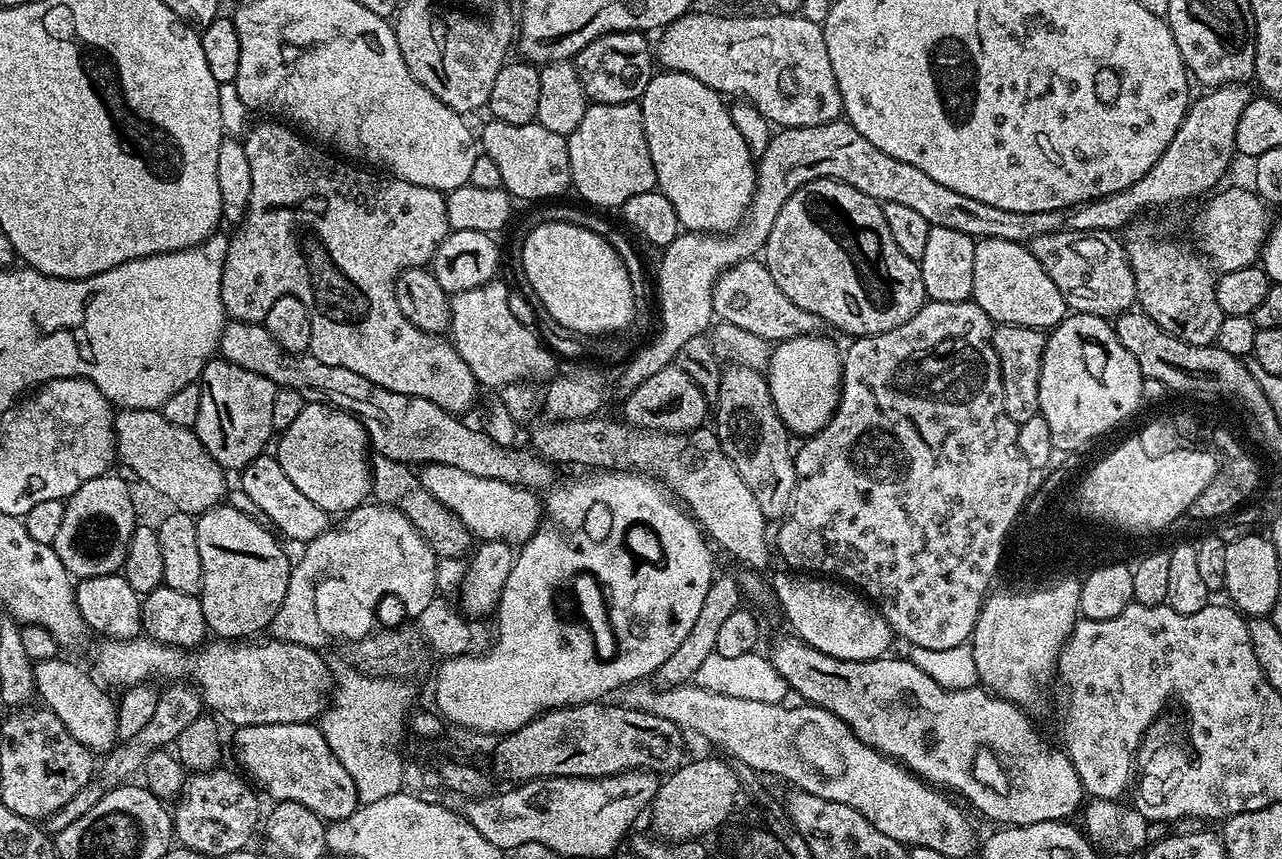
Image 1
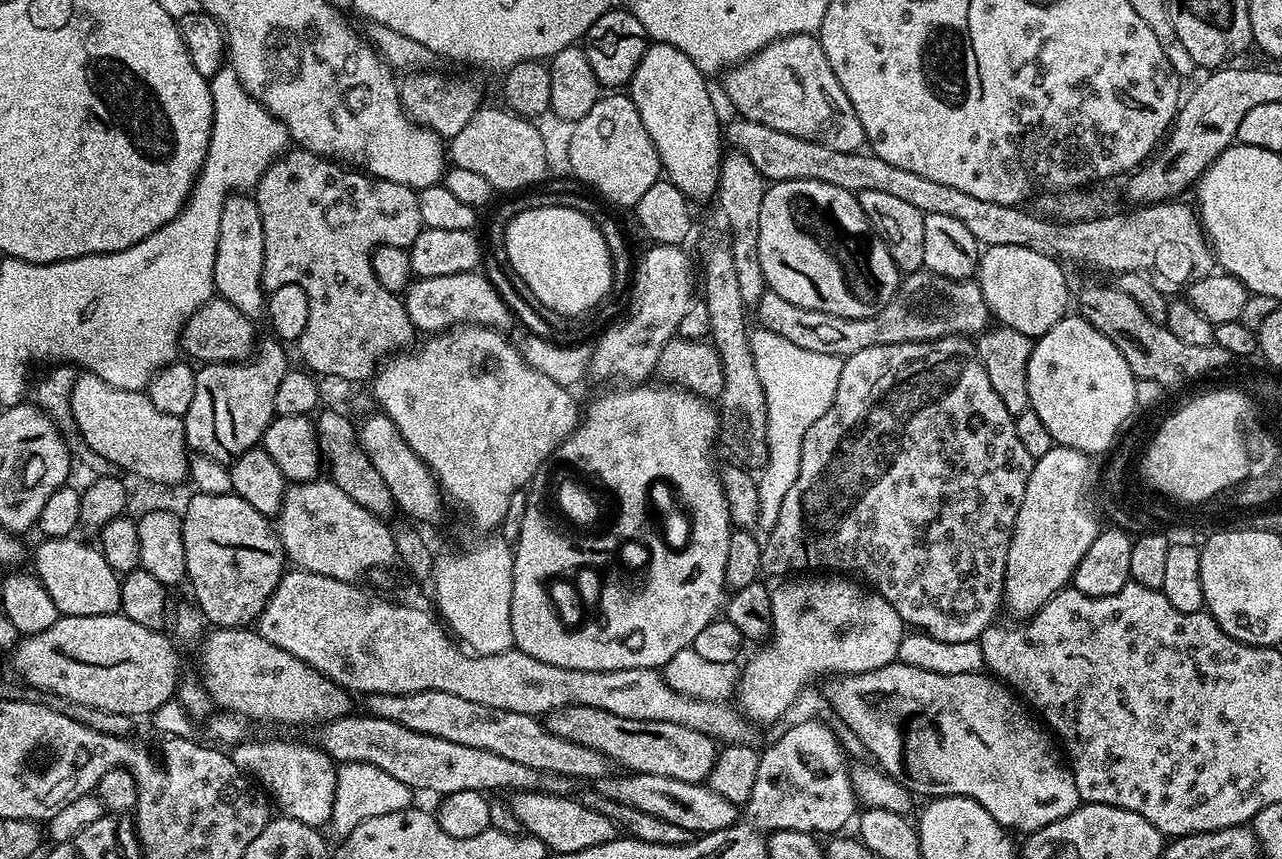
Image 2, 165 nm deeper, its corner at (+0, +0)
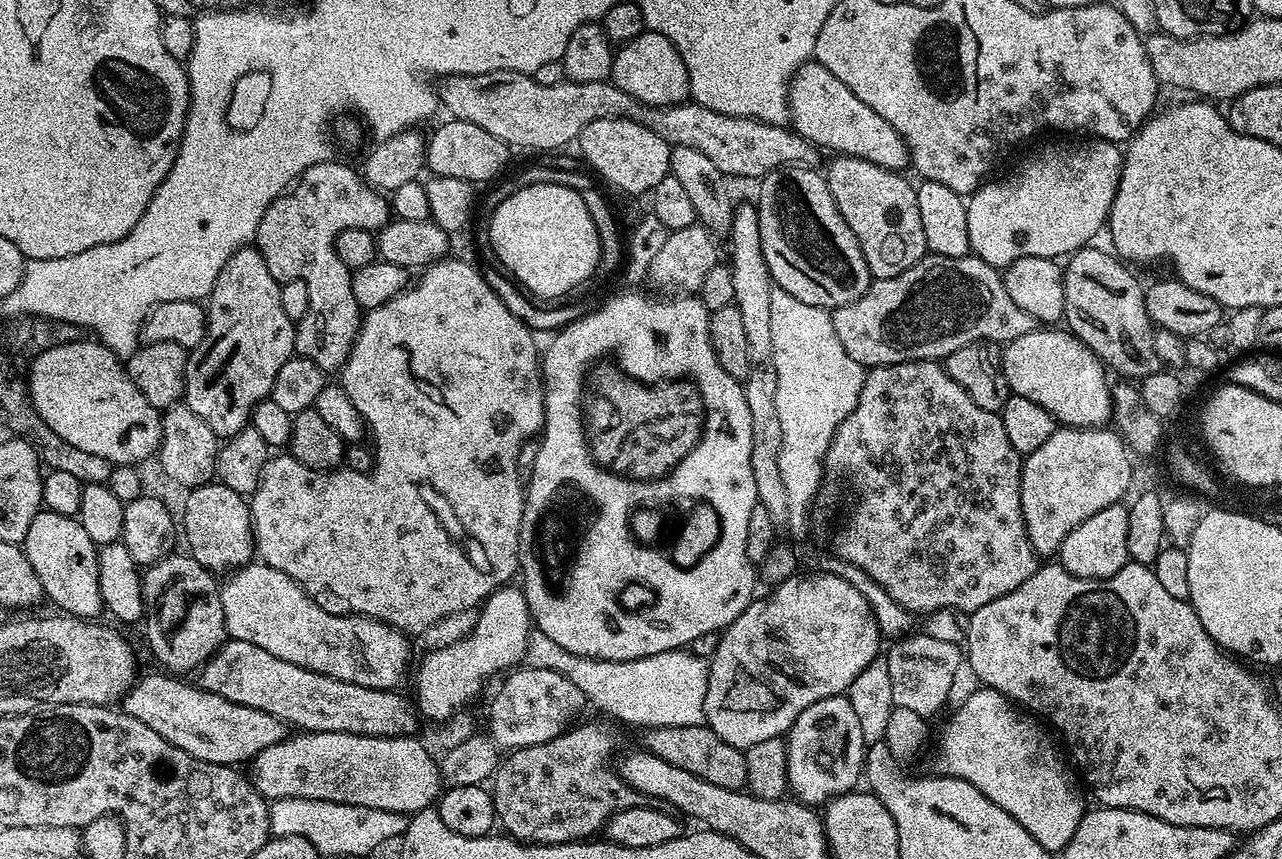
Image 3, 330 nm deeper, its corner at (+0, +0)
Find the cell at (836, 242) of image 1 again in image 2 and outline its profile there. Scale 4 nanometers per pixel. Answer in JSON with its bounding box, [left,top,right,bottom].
[758,180,902,318]

